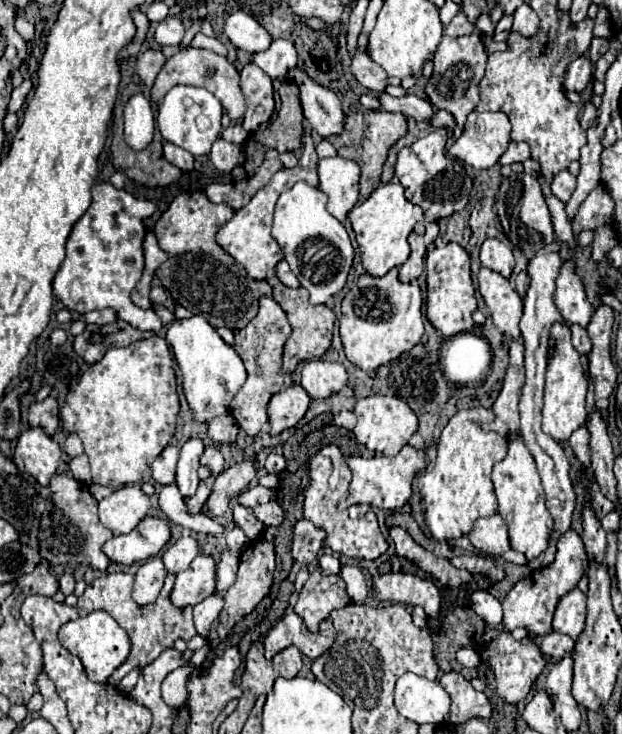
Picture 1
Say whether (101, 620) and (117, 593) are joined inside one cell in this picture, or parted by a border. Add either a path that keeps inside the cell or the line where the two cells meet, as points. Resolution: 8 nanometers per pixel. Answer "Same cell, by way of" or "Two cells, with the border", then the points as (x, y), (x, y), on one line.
Two cells, with the border (78, 616), (89, 615), (93, 611), (104, 609), (125, 629), (131, 640), (131, 653), (127, 657), (127, 662), (123, 663), (109, 677), (107, 682)

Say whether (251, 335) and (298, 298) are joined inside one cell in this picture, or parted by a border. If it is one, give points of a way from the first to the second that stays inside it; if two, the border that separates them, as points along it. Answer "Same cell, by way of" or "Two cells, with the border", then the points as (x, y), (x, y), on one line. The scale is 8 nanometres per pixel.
Two cells, with the border (272, 296), (286, 313), (292, 329), (291, 336), (285, 341), (282, 354), (282, 372), (286, 376)

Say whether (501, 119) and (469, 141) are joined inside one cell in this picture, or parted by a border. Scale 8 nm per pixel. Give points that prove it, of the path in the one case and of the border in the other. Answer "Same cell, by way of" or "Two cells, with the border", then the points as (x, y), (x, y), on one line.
Same cell, by way of (490, 137)

